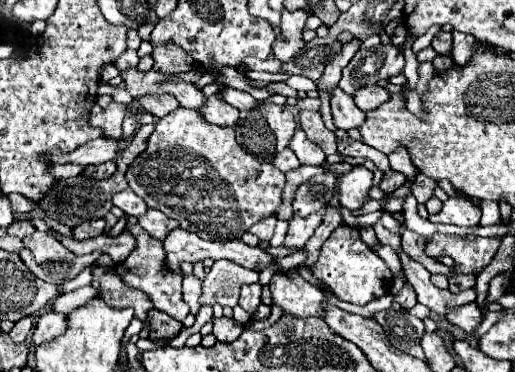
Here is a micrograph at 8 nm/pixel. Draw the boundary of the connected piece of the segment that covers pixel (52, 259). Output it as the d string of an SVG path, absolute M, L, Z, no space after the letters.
M38 230L32 236L26 236L22 244L24 244L20 252L22 262L36 278L48 284L64 284L76 278L84 268L92 266L100 256L100 252L88 256L74 256L68 248L60 244L60 240Z

